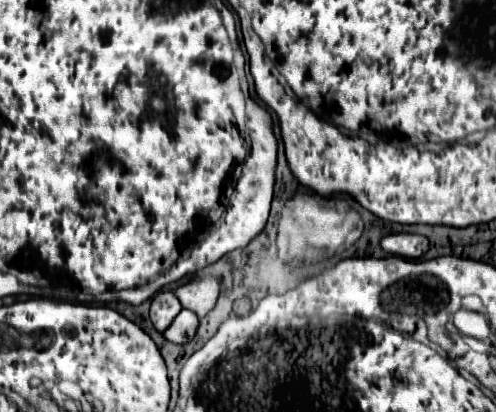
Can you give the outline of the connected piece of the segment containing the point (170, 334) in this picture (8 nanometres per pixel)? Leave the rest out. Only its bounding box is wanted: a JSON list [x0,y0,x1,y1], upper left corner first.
[164,310,198,344]

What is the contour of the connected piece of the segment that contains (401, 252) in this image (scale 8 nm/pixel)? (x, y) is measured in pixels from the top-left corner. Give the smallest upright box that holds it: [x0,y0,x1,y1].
[380,234,428,258]

